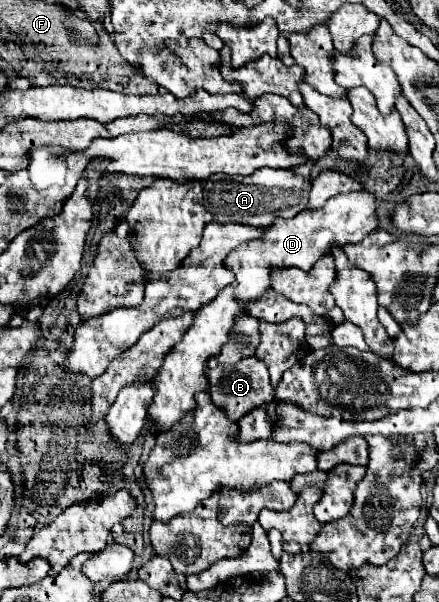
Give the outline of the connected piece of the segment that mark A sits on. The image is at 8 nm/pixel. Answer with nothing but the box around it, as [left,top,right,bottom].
[203,168,311,226]

